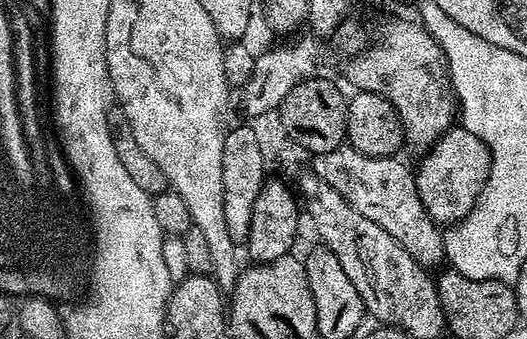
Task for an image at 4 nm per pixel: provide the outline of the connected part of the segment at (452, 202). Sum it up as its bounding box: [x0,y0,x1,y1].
[414,128,492,228]

